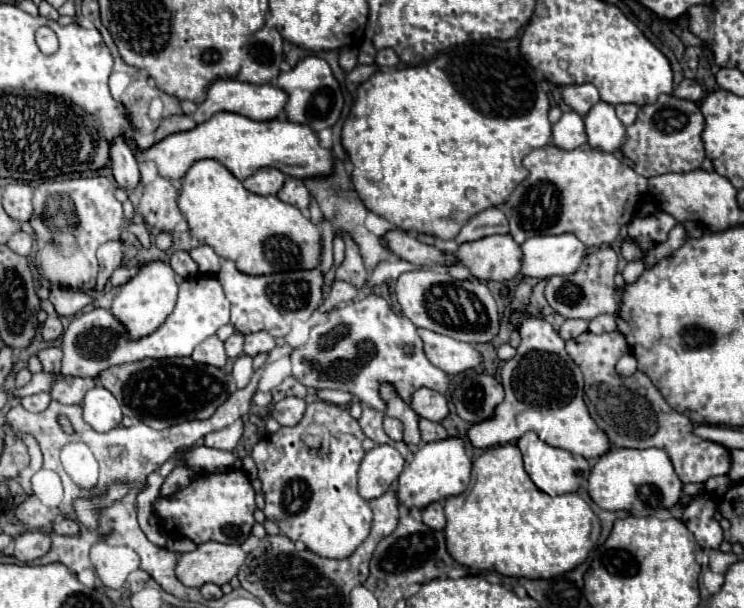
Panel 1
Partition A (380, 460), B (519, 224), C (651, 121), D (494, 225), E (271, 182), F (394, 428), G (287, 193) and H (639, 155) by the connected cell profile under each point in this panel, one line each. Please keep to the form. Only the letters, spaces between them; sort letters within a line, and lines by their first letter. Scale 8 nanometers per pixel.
A
B
C H
D
E
F
G

